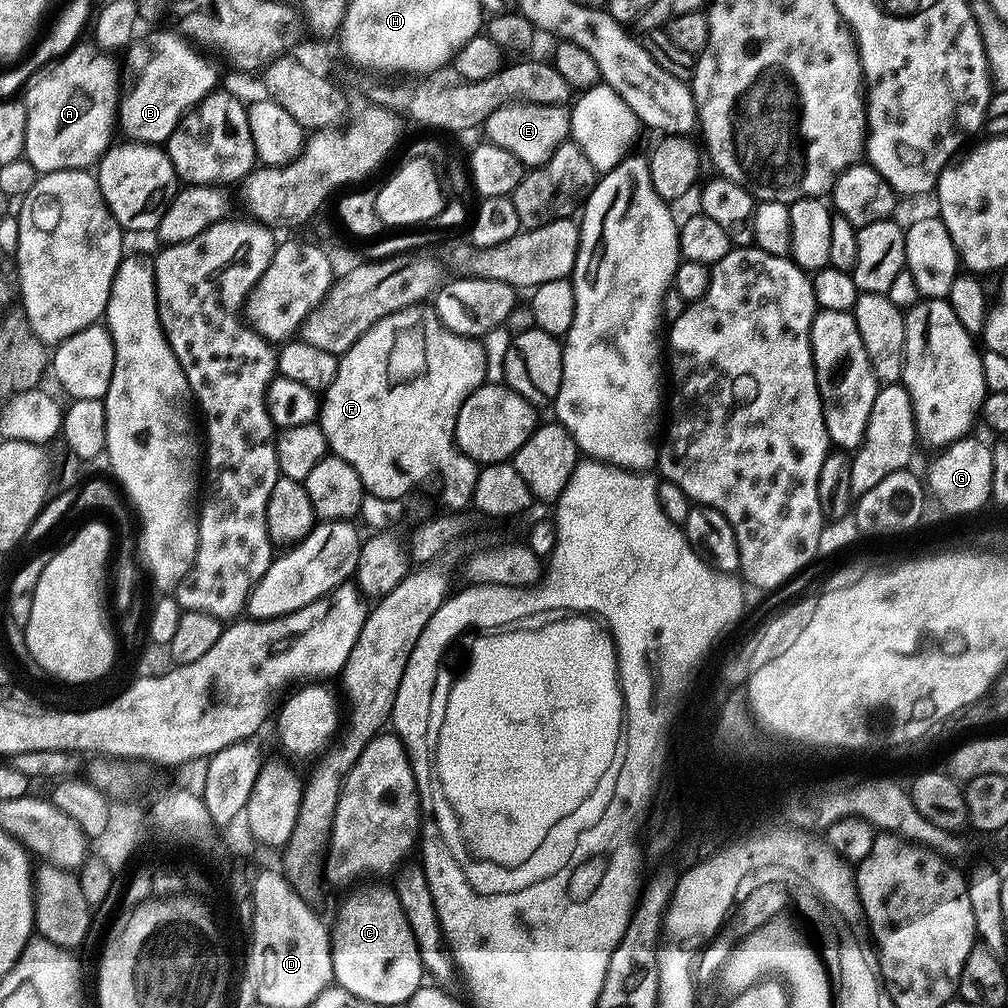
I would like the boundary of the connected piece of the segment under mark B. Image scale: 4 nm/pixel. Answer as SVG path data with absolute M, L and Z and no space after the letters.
M176 36L153 38L152 57L145 62L144 73L137 78L132 93L129 96L127 93L118 106L118 120L129 141L163 145L186 113L217 87L215 70L191 43Z

